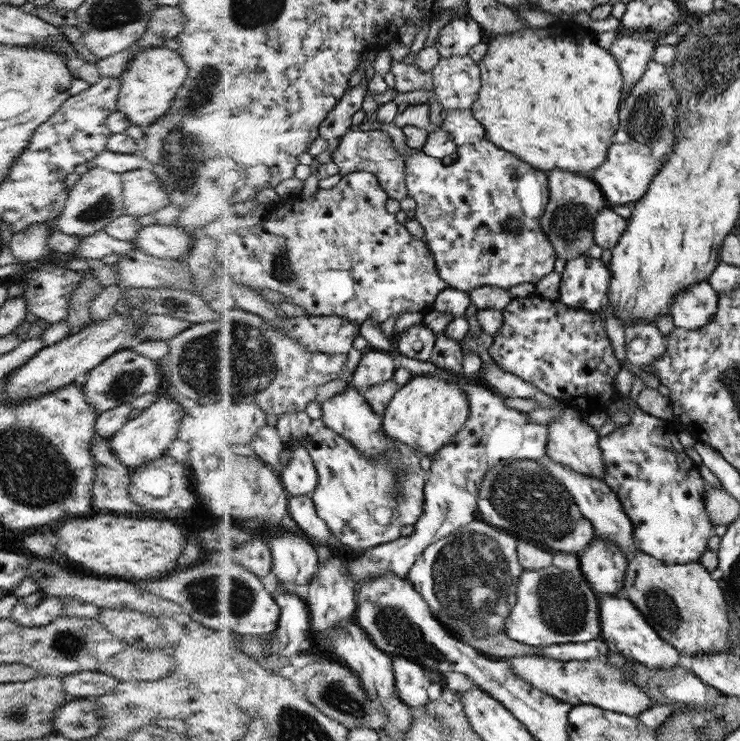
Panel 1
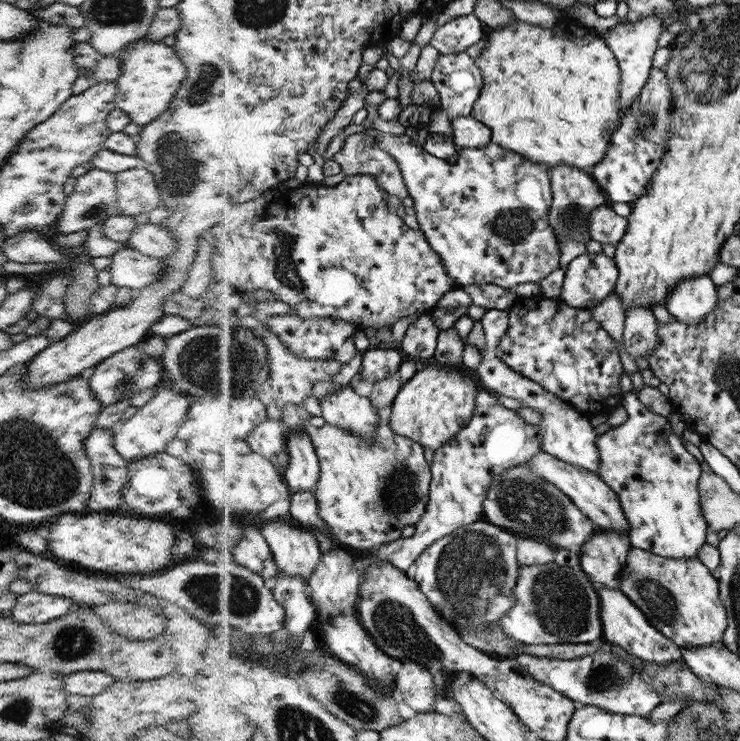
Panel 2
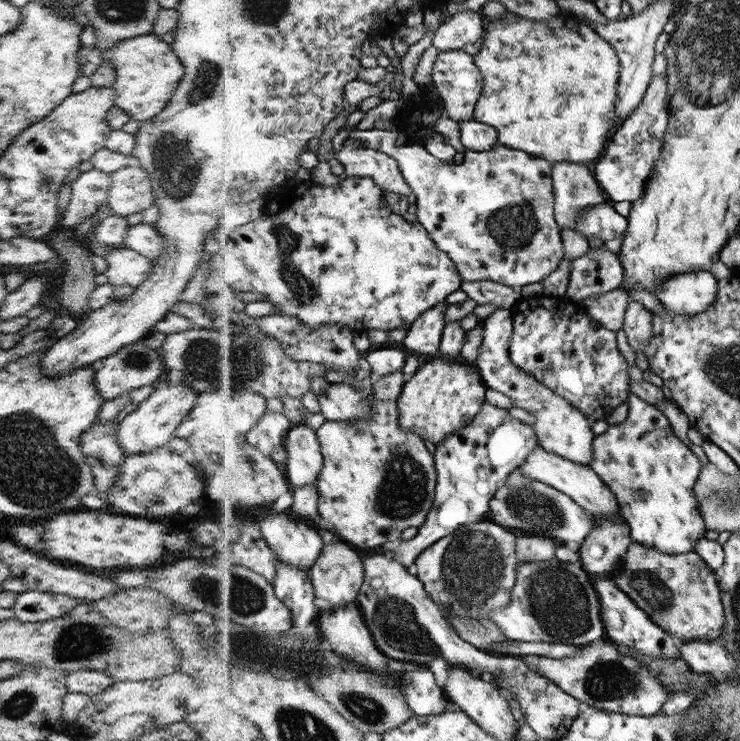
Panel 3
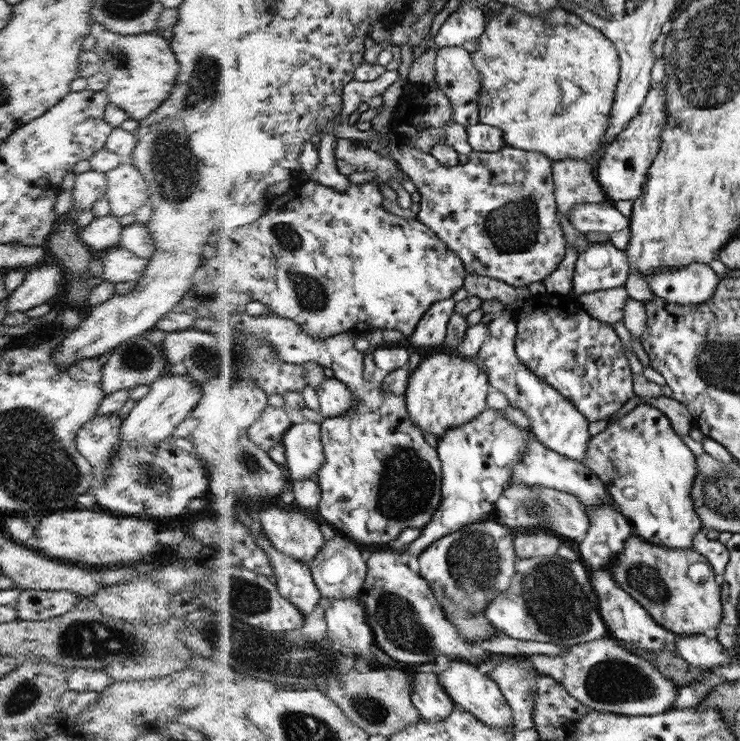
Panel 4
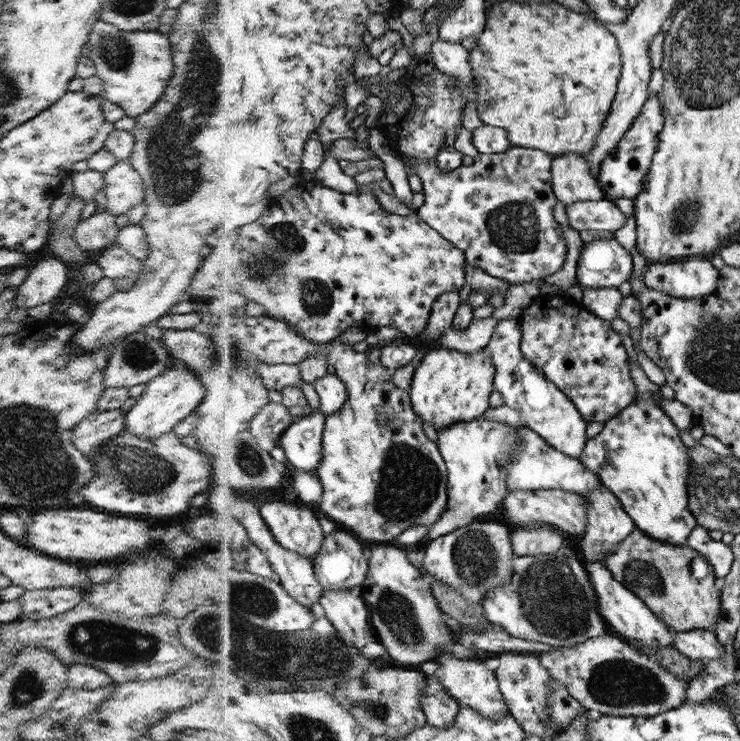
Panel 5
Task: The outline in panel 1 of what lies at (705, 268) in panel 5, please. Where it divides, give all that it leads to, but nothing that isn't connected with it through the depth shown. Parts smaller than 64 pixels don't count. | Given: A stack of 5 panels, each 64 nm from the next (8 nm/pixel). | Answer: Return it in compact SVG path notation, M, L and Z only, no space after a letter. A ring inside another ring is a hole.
M708 281L688 286L676 295L671 316L676 328L692 331L707 326L719 307L719 294Z

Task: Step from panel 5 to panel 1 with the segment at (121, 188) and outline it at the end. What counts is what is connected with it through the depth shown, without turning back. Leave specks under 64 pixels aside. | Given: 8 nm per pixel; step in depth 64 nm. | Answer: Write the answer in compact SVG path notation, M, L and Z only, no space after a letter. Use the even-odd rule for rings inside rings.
M136 169L121 173L124 197L124 215L134 217L153 214L171 204L156 173L149 169Z

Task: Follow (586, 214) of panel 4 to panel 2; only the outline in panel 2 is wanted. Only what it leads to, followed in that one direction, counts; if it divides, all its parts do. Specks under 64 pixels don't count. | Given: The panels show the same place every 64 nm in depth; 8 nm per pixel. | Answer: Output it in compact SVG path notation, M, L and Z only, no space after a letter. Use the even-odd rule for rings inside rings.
M599 206L592 211L592 218L588 225L592 240L603 244L617 244L627 229L627 218L622 217L611 206Z

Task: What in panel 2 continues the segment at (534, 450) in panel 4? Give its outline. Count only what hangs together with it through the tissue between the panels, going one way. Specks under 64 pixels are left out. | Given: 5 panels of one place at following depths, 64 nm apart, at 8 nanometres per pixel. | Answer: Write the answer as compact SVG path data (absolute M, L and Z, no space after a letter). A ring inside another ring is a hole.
M540 451L529 463L526 463L535 475L539 475L548 482L555 484L564 494L569 495L575 505L579 507L584 514L588 515L599 530L618 530L627 534L630 529L630 523L624 514L622 503L619 501L619 495L611 489L607 483L599 477L598 474L572 466L570 462L564 462L563 459L556 458L555 455Z

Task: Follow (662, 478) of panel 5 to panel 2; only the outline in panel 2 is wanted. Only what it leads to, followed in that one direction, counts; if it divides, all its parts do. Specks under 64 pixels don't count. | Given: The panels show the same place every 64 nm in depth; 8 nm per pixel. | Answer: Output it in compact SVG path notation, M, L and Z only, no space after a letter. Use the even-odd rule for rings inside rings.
M627 392L623 407L628 413L626 423L599 436L599 457L602 461L596 474L619 495L624 514L630 523L628 537L632 547L652 551L662 558L696 558L700 549L707 544L708 534L708 523L703 515L698 490L702 472L700 464L682 446L682 440L674 434L666 417L644 406L636 392Z

